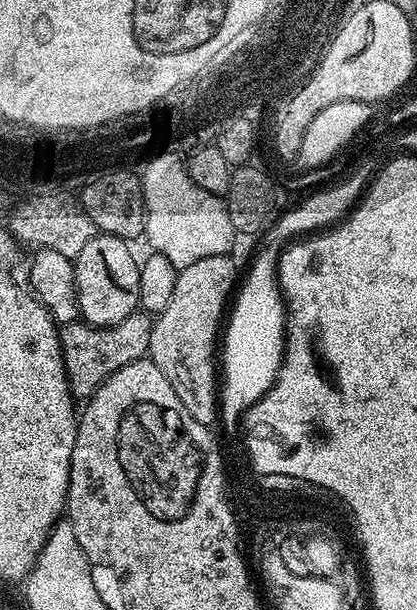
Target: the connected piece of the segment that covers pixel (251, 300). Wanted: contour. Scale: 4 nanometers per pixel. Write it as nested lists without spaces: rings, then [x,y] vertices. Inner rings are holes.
[[[349,181],[340,189],[333,189],[333,192],[323,193],[318,197],[302,196],[302,201],[294,209],[293,206],[286,208],[279,220],[264,234],[264,244],[256,250],[247,269],[249,274],[246,277],[244,274],[236,290],[235,300],[223,329],[219,419],[227,432],[233,433],[236,429],[238,432],[246,410],[270,389],[281,367],[285,343],[285,303],[277,279],[277,262],[281,259],[283,246],[302,235],[316,234],[340,222],[361,196],[357,181]]]

